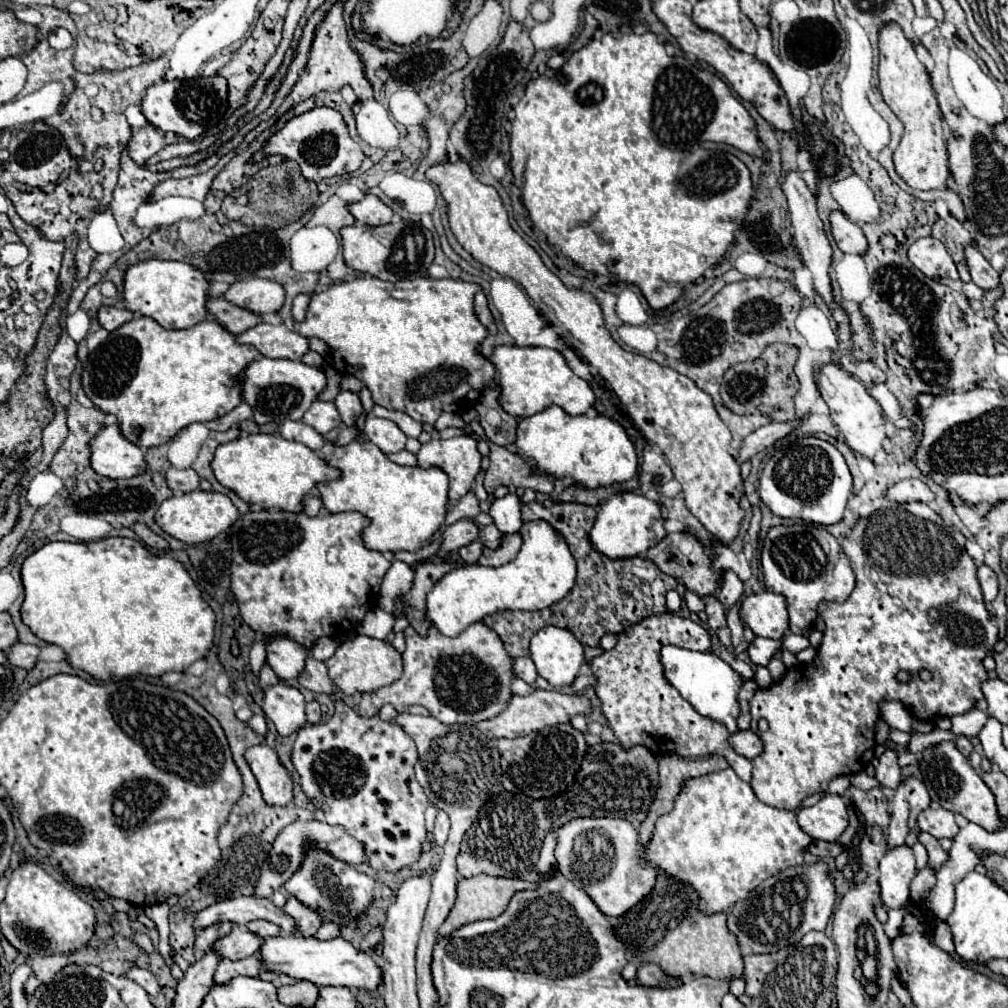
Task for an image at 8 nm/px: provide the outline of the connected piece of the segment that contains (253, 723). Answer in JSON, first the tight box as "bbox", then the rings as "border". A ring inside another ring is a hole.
{"bbox":[247,715,267,735],"border":[[[254,715],[247,721],[248,726],[257,734],[264,735],[267,731],[267,720],[263,715]]]}

